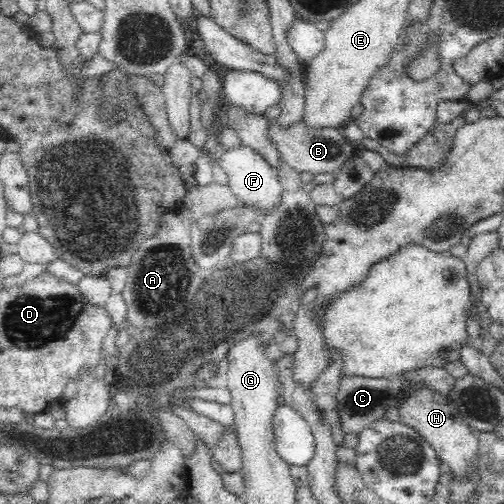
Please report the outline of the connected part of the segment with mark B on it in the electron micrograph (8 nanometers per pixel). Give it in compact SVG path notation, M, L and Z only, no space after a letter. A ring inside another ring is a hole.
M265 115L263 118L269 123L269 138L280 152L282 160L299 173L324 174L324 172L332 172L336 168L341 168L344 163L358 153L358 145L349 143L341 129L308 127L304 123L304 118L290 127L282 127L278 123L278 118L270 119Z

